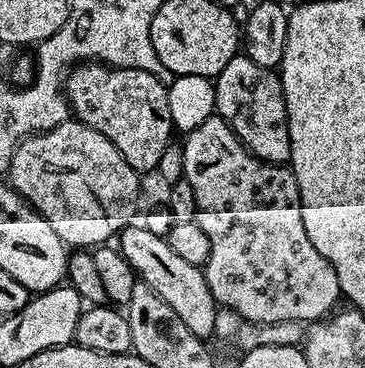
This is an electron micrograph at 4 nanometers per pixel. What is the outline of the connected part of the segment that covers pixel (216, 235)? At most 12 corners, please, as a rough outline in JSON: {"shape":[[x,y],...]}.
{"shape":[[217,116],[185,135],[219,307],[313,324],[339,305],[289,165]]}

